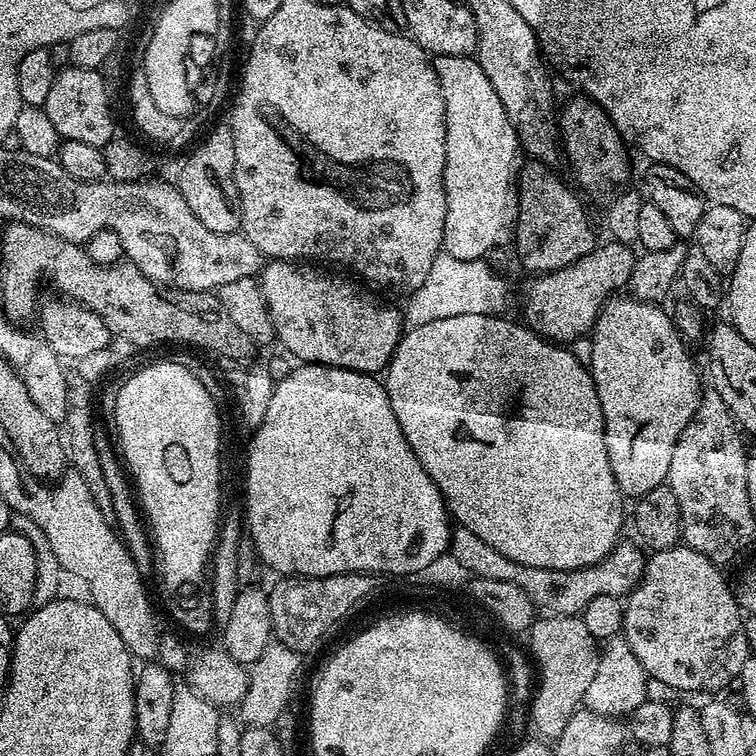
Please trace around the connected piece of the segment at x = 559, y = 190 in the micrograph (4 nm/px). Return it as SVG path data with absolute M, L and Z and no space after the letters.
M538 160L521 163L518 173L518 218L514 233L516 256L528 274L553 272L567 261L597 247L592 224L580 200L555 176L553 169Z

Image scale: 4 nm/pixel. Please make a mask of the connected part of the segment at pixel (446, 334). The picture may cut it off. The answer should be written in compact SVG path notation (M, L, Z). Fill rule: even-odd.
M458 314L454 318L438 318L438 322L426 322L409 327L400 337L392 360L382 376L382 383L390 398L394 418L410 442L410 450L422 462L426 474L438 486L451 519L470 534L478 534L482 542L494 546L498 554L506 554L510 562L522 562L522 566L534 566L542 570L578 570L602 562L621 543L620 531L624 528L624 503L626 497L620 491L610 470L610 454L606 454L606 434L602 406L598 402L598 390L594 386L589 365L576 357L571 347L560 342L545 340L533 332L527 324L503 320L503 315Z

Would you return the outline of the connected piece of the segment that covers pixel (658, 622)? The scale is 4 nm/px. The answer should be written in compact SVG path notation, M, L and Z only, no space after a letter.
M680 544L672 548L657 549L645 561L643 577L628 594L624 602L622 635L630 646L630 650L634 652L634 656L642 662L645 672L653 681L658 680L660 683L680 692L712 692L708 694L716 694L719 693L716 692L719 688L726 687L731 680L733 683L739 677L742 666L746 662L748 655L750 655L748 643L746 642L746 630L744 629L745 617L742 615L741 607L737 604L733 585L730 582L728 585L727 578L720 572L723 571L713 564L711 560L707 560L702 554L698 554L698 550Z

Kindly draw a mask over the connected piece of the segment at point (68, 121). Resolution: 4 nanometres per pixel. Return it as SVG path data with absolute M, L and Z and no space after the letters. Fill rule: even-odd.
M61 68L50 86L43 110L46 118L54 122L54 130L64 140L87 142L89 146L103 149L106 142L114 138L116 124L112 121L112 104L108 101L110 89L104 85L103 71L94 68Z

